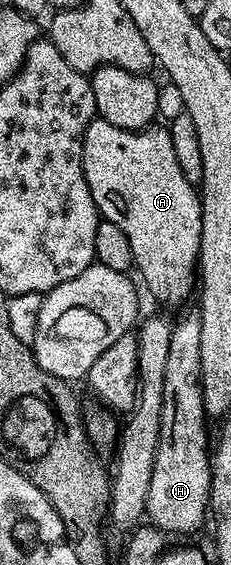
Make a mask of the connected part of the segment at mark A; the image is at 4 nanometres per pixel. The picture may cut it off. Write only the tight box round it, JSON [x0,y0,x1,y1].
[83,118,203,306]

